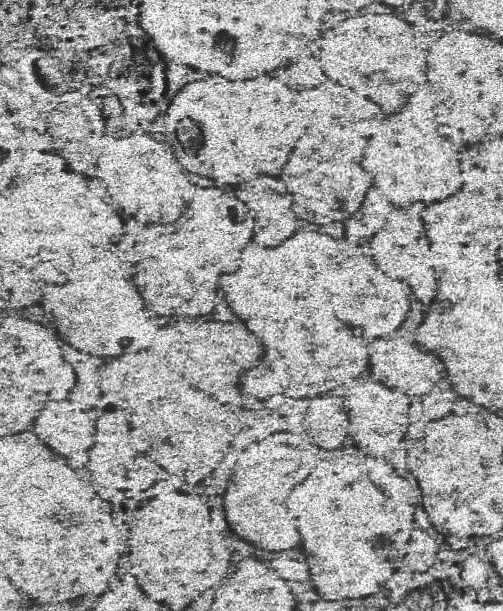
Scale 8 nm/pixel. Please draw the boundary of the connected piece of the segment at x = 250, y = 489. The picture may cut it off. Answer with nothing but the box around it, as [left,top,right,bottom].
[226,432,320,552]

